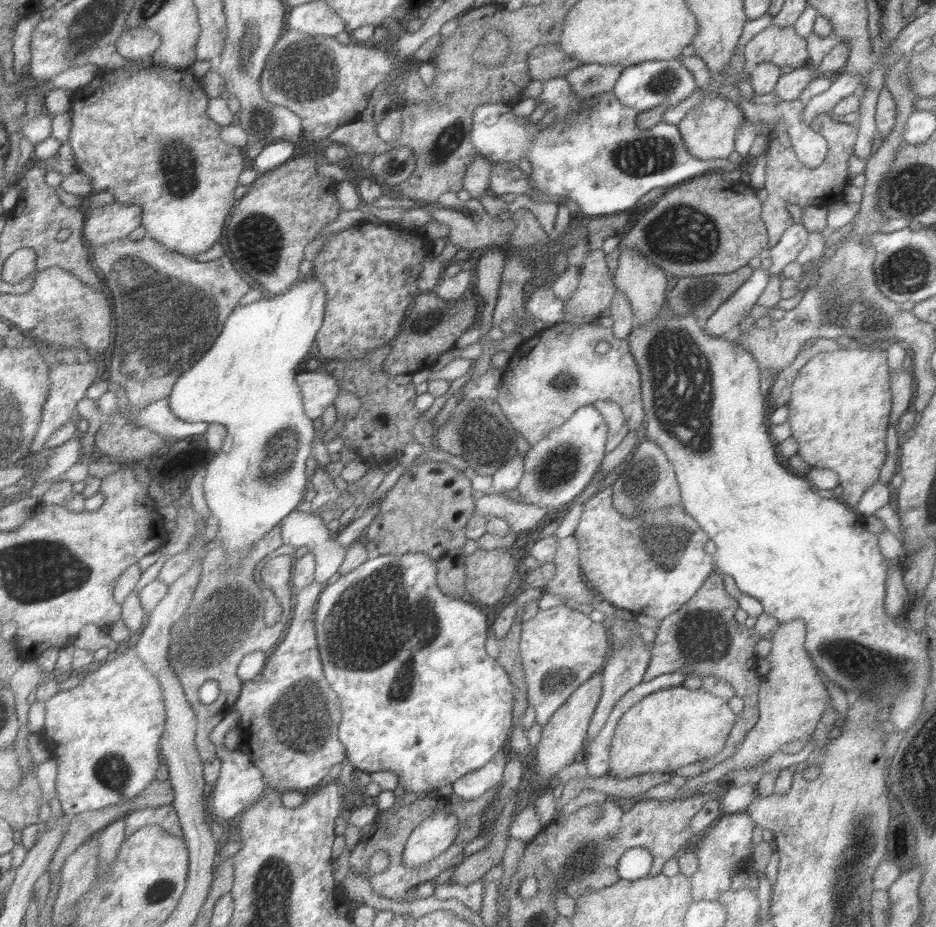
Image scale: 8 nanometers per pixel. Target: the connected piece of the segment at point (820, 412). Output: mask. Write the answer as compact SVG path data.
M845 346L837 352L813 356L789 386L791 438L799 444L797 456L811 468L837 472L843 488L841 502L855 508L873 484L887 458L885 430L893 408L887 354L869 346Z

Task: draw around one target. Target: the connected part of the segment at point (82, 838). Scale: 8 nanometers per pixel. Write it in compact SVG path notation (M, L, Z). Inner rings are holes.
M155 780L155 782L153 782L139 798L135 798L135 800L125 800L125 802L121 802L119 806L109 806L109 808L103 808L103 810L89 810L89 812L71 816L69 832L67 832L67 836L65 836L61 848L57 850L57 854L55 854L55 858L53 858L53 864L51 864L51 868L49 868L51 878L53 878L53 874L63 872L67 860L69 860L83 844L87 844L89 840L93 840L93 838L99 836L101 832L105 832L105 828L109 828L113 822L117 822L117 820L127 820L127 818L133 814L133 810L137 812L139 808L163 808L163 810L165 810L165 808L169 808L171 804L175 804L175 798L177 798L177 792L175 792L171 780L163 780L163 782ZM97 832L99 832L99 834L97 834Z

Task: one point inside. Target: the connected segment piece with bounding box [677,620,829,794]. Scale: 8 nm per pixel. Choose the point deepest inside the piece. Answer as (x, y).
(792, 697)

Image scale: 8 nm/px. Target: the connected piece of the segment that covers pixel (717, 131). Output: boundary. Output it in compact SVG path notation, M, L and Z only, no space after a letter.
M707 94L699 104L695 104L695 108L691 112L687 112L681 122L677 124L683 142L689 150L691 156L695 156L697 160L721 160L735 152L735 134L739 130L741 124L745 124L747 118L743 118L741 110L737 108L737 104L729 102L723 96L715 96L715 94Z

